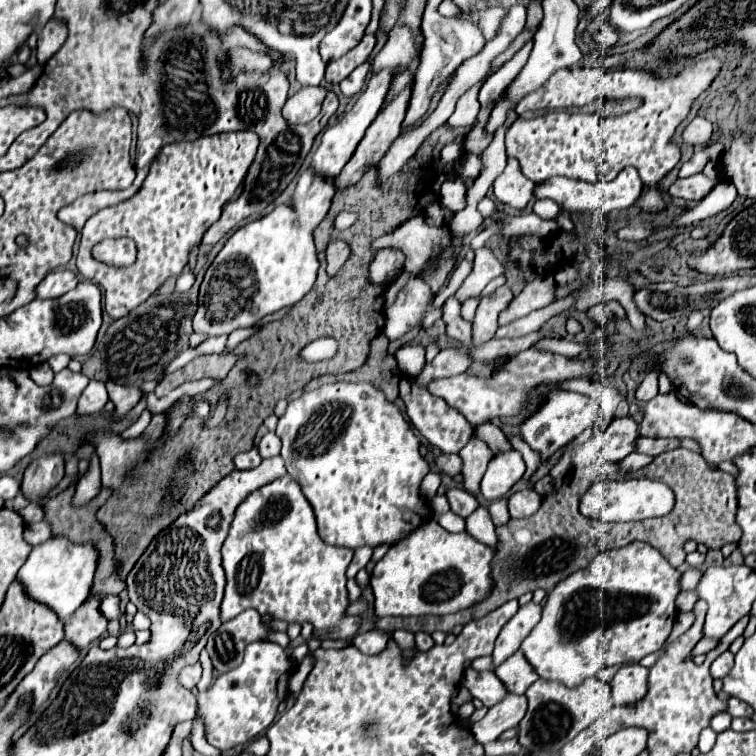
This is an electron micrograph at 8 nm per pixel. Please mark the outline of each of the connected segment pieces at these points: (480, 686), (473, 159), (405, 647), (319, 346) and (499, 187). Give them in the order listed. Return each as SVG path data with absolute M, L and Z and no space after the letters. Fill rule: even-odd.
M472 668L464 672L462 686L466 686L472 698L478 698L486 708L498 704L508 694L504 686L500 686L500 680L494 676L494 672L476 672Z
M466 152L466 156L462 158L462 164L460 164L460 176L462 178L476 178L480 174L480 158L476 154L470 154Z
M396 630L396 632L392 634L392 638L394 638L394 642L398 644L398 648L402 650L405 661L410 661L413 657L415 647L414 634L408 634L406 630Z
M320 338L318 342L312 342L302 350L302 358L308 362L328 360L334 354L336 354L336 340L334 338Z
M508 158L504 172L494 180L492 188L500 202L504 202L516 210L524 210L532 198L534 182L528 182L528 178L524 178L524 174L520 174L520 166L514 158Z

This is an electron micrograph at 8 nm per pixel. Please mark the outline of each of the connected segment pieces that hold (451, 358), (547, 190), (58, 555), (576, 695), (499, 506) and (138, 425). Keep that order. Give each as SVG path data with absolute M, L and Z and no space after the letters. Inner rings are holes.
M446 348L446 350L440 350L440 354L430 364L426 364L426 368L416 378L416 382L420 386L424 386L424 384L432 382L434 378L466 372L470 364L472 364L472 356L470 354L462 352L460 348Z
M628 166L624 168L616 180L612 182L596 182L594 184L588 182L576 182L576 180L568 180L568 178L562 178L562 176L554 176L542 184L538 184L534 188L534 196L538 200L542 198L550 198L554 200L558 206L562 208L582 208L582 210L622 210L622 206L632 206L636 202L636 198L640 196L640 190L642 190L642 182L638 178L638 172L636 168Z
M52 536L32 548L28 560L18 572L18 578L24 582L24 588L28 590L28 594L32 594L32 598L38 598L38 602L50 606L58 614L58 618L68 620L70 614L80 608L90 596L98 556L100 554L92 542L76 544L64 536Z
M588 678L580 686L568 688L562 682L536 680L528 690L528 712L518 724L518 742L528 750L550 750L560 752L560 748L574 740L584 728L588 728L598 716L602 716L610 708L610 686L600 682L598 678Z
M506 498L490 502L486 508L490 512L490 518L492 518L494 526L502 526L502 524L506 524L510 520L510 514L508 514L508 508L506 508Z
M145 408L140 417L120 434L121 437L123 439L128 439L139 436L148 426L151 419L152 413L147 408Z

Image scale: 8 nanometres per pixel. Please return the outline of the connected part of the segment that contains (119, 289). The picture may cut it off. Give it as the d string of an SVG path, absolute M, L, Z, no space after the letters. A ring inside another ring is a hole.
M252 130L202 136L196 142L174 142L172 146L166 146L156 156L142 188L130 200L116 204L116 206L108 206L86 222L86 226L82 228L82 240L80 240L78 256L76 256L76 268L86 280L96 282L104 288L104 308L112 318L122 318L132 308L136 308L140 302L150 298L170 276L178 276L182 272L182 268L188 264L190 248L200 244L204 232L210 228L210 224L214 224L220 218L224 204L230 202L236 188L242 184L242 180L248 172L248 166L252 164L254 156L256 156L256 148L258 148L258 134ZM122 236L132 238L138 246L138 258L132 266L112 268L112 266L92 260L90 250L96 242L109 238L122 238Z

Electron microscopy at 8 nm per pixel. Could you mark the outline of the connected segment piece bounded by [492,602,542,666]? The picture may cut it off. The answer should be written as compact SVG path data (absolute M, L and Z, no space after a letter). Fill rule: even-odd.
M528 602L528 604L520 606L516 616L510 618L510 622L504 624L504 628L500 630L500 636L496 640L496 648L492 652L494 666L500 666L508 656L512 656L520 648L522 640L538 624L540 616L542 616L542 606L540 604Z

